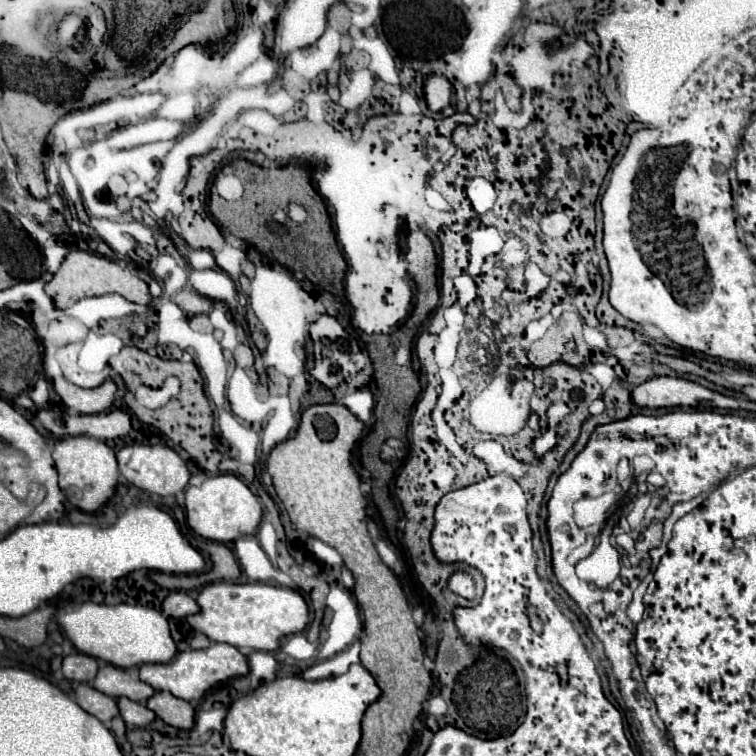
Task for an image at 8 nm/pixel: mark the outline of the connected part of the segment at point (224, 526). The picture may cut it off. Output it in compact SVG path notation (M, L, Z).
M222 474L206 478L200 486L186 488L186 514L188 514L188 526L196 534L214 542L230 544L242 536L256 532L262 518L262 506L260 500L238 476Z

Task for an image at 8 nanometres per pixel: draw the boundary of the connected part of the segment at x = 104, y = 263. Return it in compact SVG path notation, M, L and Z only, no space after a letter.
M72 250L66 256L66 260L62 262L54 280L46 284L46 294L54 300L58 310L70 308L80 298L102 296L102 294L110 294L110 292L116 292L134 304L150 304L150 300L152 300L146 282L142 282L138 276L134 276L128 268L122 268L112 260L106 260L106 258L96 256L96 254L82 252L82 250Z

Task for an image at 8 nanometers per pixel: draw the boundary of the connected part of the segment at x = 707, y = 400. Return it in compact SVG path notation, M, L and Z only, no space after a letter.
M650 378L632 390L632 400L646 408L670 408L670 406L692 406L692 408L724 408L724 410L754 410L750 400L728 398L714 390L708 390L696 382L684 378Z

